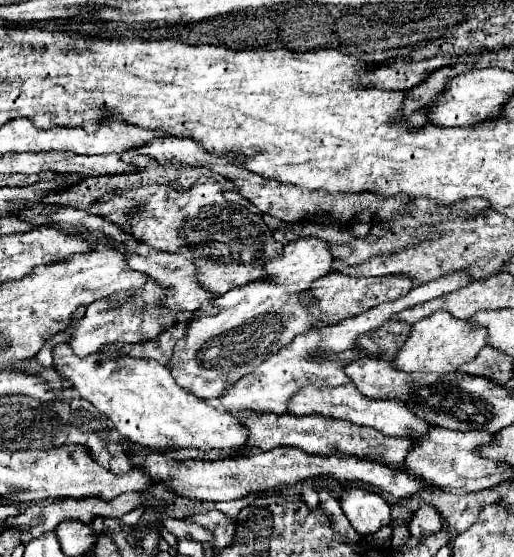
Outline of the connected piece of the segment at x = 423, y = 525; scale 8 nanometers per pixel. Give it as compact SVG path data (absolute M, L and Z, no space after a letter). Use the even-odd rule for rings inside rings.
M422 505L418 511L414 511L414 515L408 523L410 535L414 535L416 539L422 539L422 535L434 533L440 527L442 527L442 519L432 505Z

